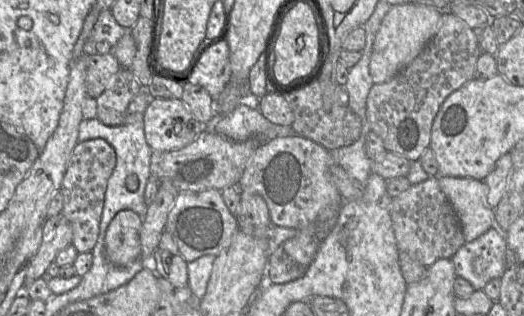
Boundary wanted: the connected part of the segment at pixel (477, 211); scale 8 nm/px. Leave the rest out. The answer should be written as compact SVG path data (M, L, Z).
M439 176L438 179L461 222L466 243L477 239L491 227L500 229L494 208L488 203L489 187L484 181L450 176Z

